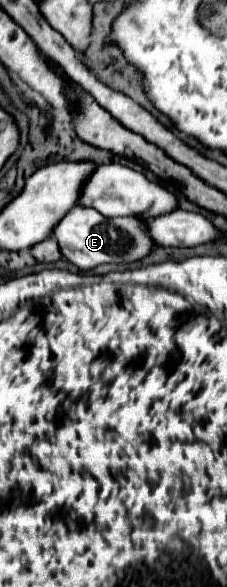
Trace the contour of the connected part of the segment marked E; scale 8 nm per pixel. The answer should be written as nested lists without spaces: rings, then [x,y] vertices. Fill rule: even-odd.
[[[73,207],[53,229],[53,237],[57,239],[59,251],[63,259],[87,271],[101,263],[133,263],[143,259],[155,245],[147,241],[143,229],[139,229],[139,217],[103,217],[95,213],[95,209]]]

